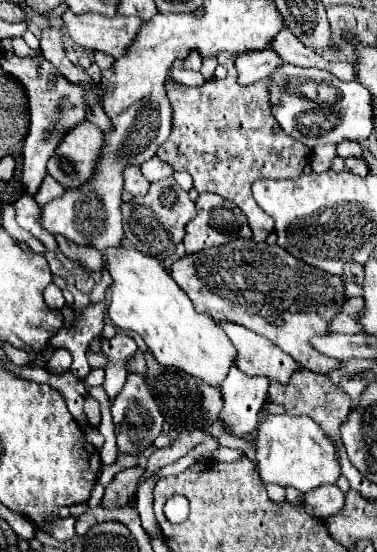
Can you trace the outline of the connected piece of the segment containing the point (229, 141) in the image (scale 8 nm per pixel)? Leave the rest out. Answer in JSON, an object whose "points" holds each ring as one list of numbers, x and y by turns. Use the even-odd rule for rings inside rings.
{"points":[[221,53,217,56,218,64,227,69,225,79,209,79,203,87,185,87,177,81,169,79,165,83,167,99,173,109,173,127,169,139,159,147,157,157,169,163,175,171,187,171,193,177,193,187,199,193,217,193,229,201,233,201,249,219,253,239,265,241,265,237,273,231,271,217,255,203,251,195,251,185,257,179,295,179,303,167,311,159,311,151,303,147,303,143,291,139,279,123,275,123,269,103,267,103,267,79,259,83,251,83,247,87,239,87,235,79,235,57,228,53]]}

